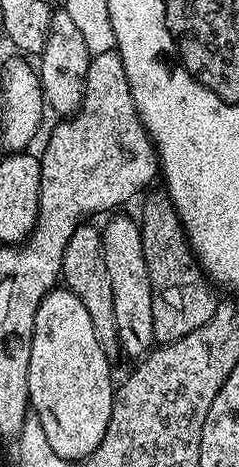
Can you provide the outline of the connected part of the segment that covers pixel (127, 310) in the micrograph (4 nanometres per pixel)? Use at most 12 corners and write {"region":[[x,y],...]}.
{"region":[[140,222],[101,231],[118,348],[137,361],[155,343]]}

